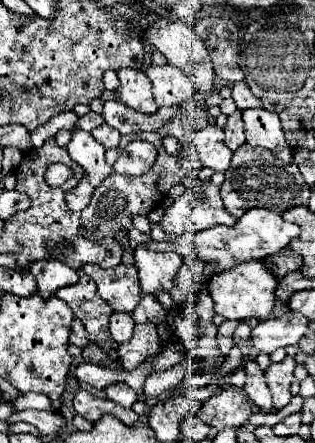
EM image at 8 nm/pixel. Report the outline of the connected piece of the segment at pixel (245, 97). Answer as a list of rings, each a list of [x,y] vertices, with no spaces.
[[[232,82],[230,86],[232,86],[232,98],[234,98],[234,102],[236,102],[236,106],[240,110],[262,106],[262,102],[250,92],[250,88],[246,86],[246,82]]]

